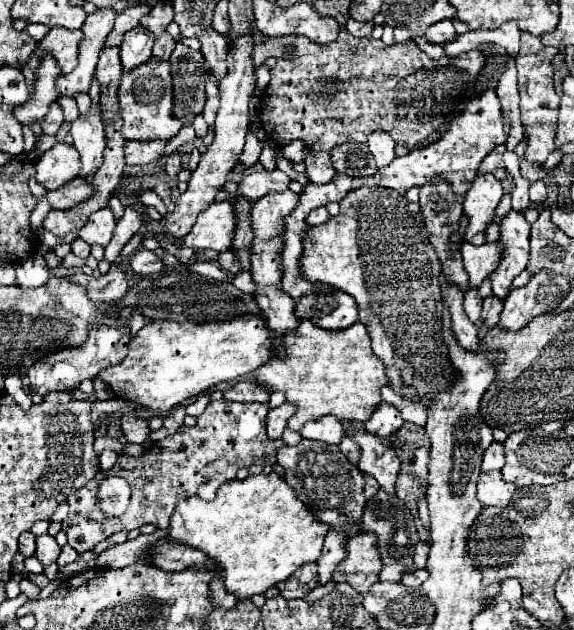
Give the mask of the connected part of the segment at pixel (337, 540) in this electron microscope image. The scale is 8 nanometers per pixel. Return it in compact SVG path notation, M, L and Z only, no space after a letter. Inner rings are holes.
M329 530L329 534L325 536L325 546L321 552L321 558L317 560L317 574L319 574L319 584L323 586L331 580L335 566L345 558L347 550L345 550L345 536L341 530Z

